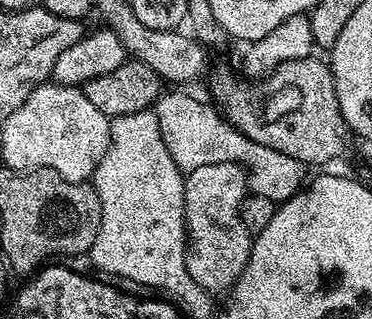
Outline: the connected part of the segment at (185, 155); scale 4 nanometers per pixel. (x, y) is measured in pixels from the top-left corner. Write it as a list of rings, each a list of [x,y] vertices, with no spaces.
[[[186,90],[163,91],[152,111],[159,120],[160,134],[163,135],[168,153],[183,173],[196,170],[196,166],[216,166],[216,162],[241,164],[248,169],[249,191],[266,200],[274,200],[275,205],[291,200],[307,183],[307,165],[301,164],[296,158],[288,158],[288,154],[280,154],[280,150],[252,142],[252,138],[227,124],[225,116],[213,103],[205,104],[189,96]]]

